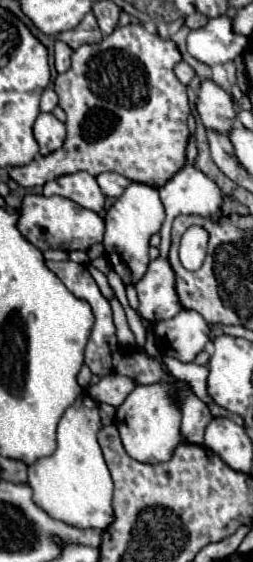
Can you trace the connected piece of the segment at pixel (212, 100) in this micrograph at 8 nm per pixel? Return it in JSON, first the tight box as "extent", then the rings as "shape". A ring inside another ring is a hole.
{"extent":[196,79,236,133],"shape":[[[210,79],[200,81],[198,97],[196,97],[196,111],[200,113],[200,119],[206,129],[228,133],[234,125],[236,113],[232,107],[232,97]]]}

